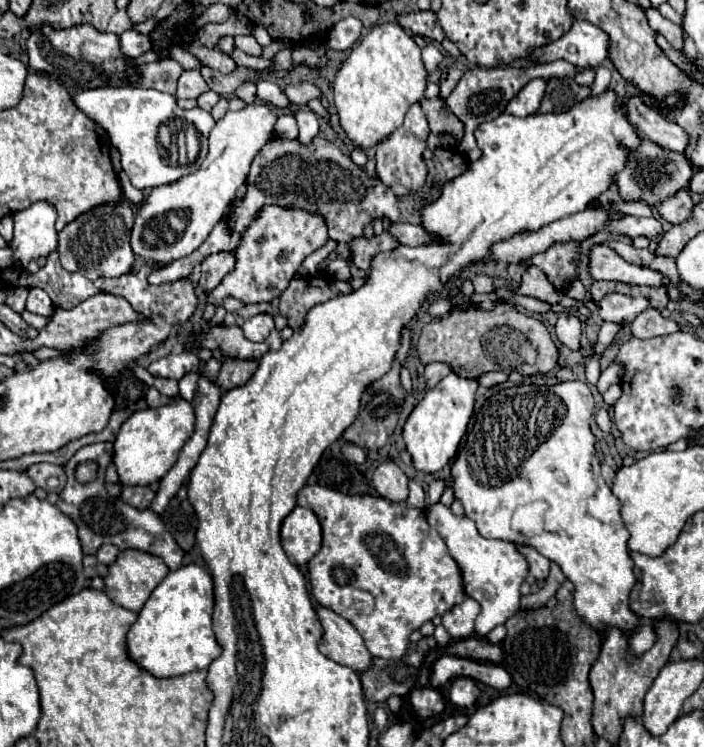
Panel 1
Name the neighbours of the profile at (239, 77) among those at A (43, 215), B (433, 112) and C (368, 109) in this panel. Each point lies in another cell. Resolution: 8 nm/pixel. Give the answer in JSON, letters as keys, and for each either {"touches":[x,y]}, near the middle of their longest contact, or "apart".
{"A":"apart","B":"apart","C":"apart"}

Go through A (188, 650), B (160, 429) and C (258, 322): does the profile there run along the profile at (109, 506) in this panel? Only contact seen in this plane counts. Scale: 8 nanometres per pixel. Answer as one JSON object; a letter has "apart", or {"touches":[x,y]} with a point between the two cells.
{"A":{"touches":[176,568]},"B":{"touches":[112,451]},"C":"apart"}

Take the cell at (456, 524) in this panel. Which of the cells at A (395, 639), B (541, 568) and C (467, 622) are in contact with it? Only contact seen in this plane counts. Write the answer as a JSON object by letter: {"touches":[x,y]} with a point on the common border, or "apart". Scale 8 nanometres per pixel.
{"A":{"touches":[447,550]},"B":{"touches":[525,559]},"C":{"touches":[477,613]}}

